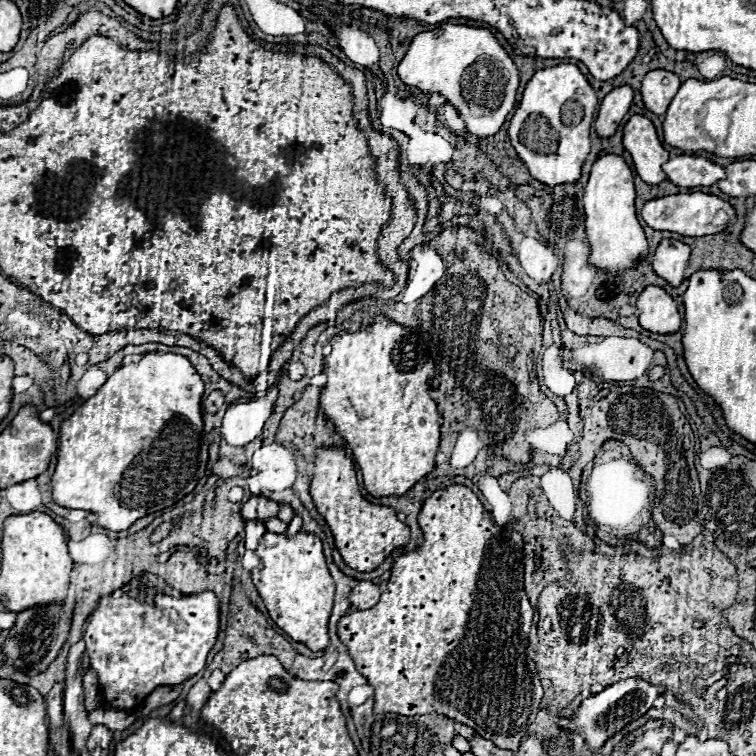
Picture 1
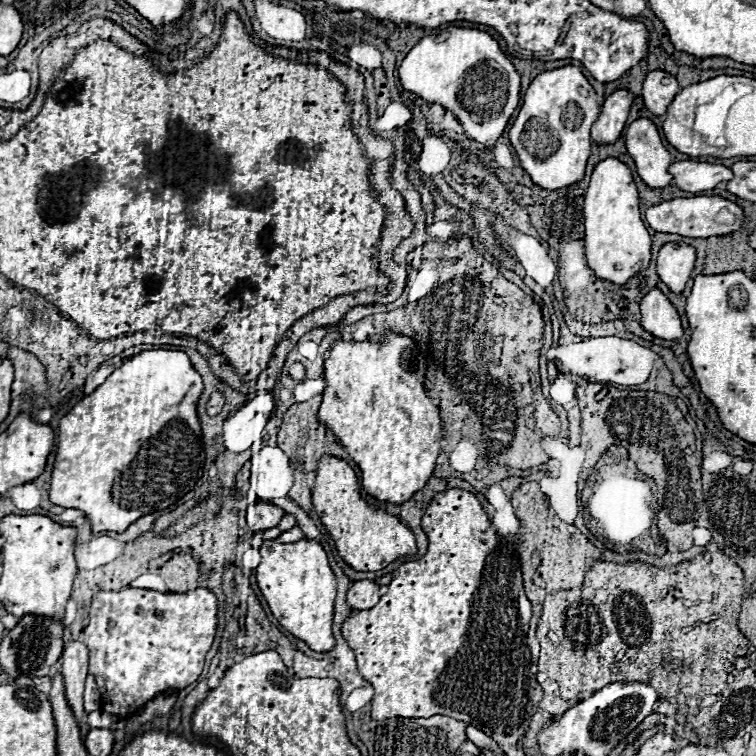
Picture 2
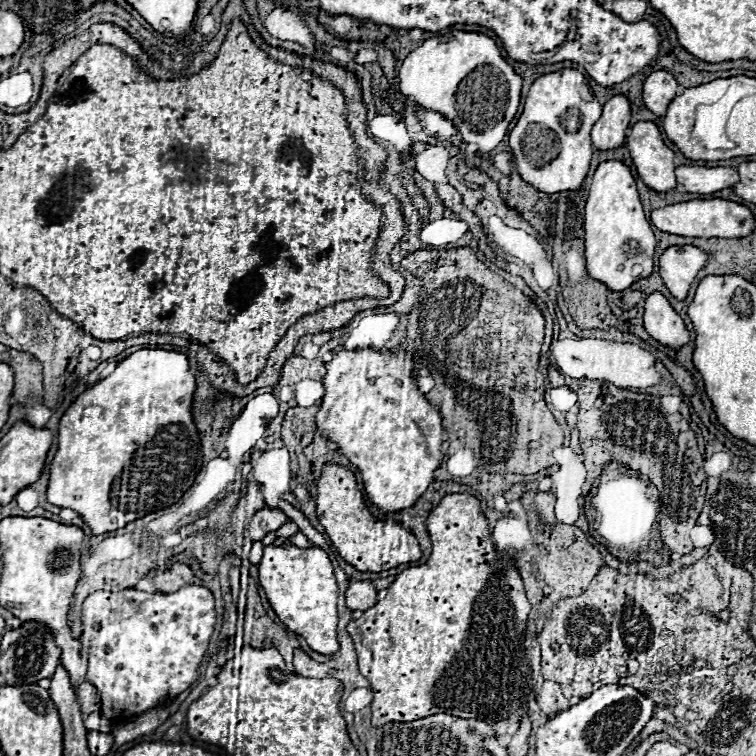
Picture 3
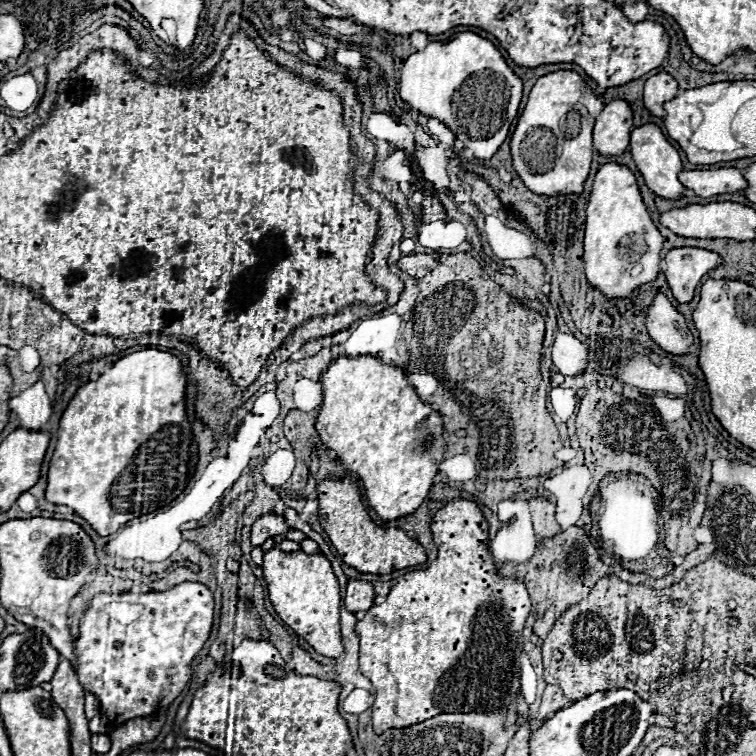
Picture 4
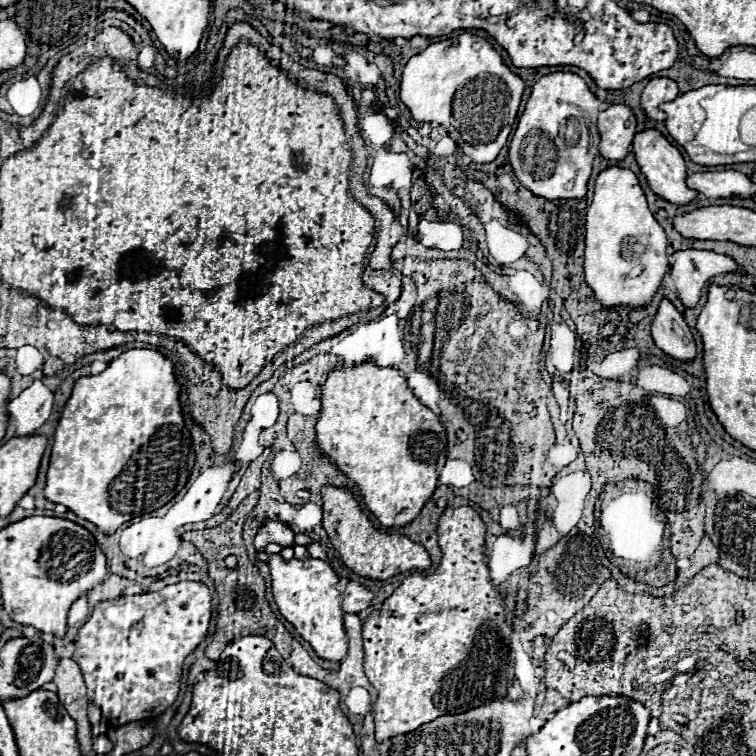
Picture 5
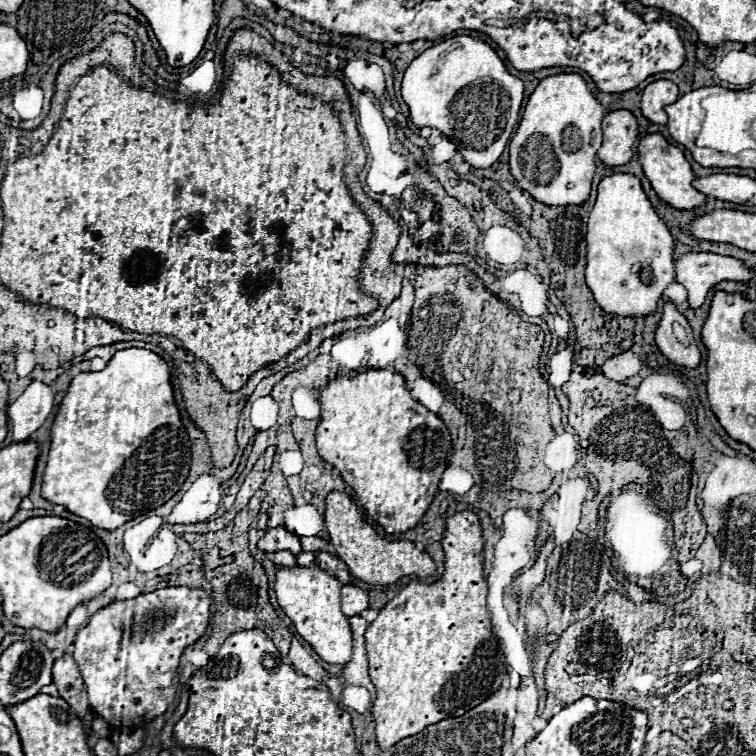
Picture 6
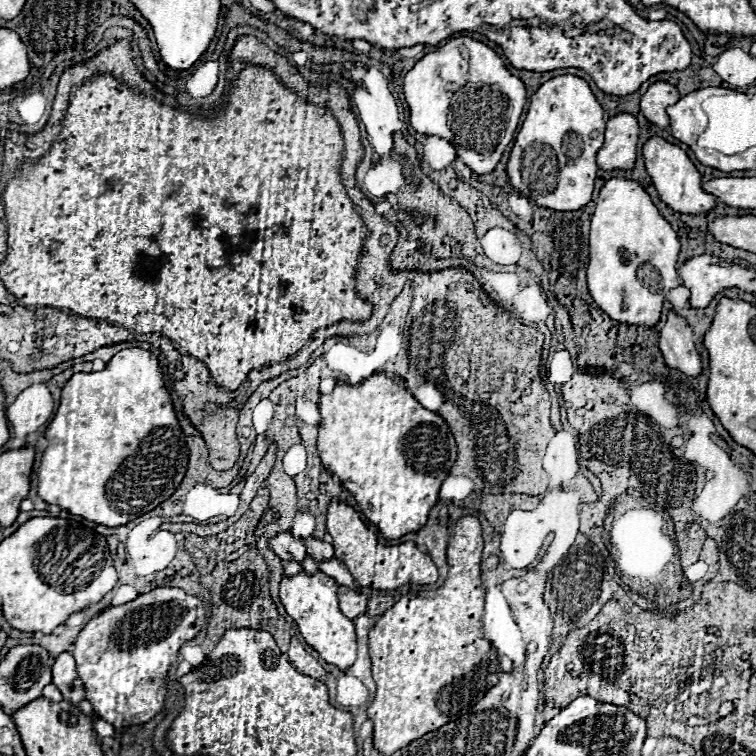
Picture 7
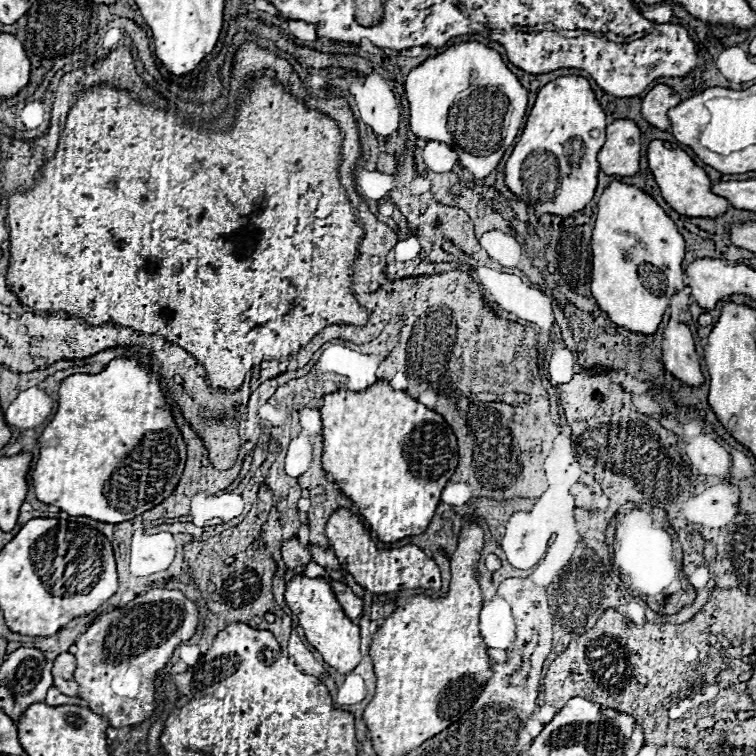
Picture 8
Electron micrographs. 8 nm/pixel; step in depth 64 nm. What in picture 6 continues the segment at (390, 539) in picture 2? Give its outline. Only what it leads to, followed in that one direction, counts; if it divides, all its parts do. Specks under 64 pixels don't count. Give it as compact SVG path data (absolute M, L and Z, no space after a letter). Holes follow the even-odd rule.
M330 492L326 496L324 524L330 534L330 544L336 548L338 558L348 566L352 576L360 578L366 584L388 586L408 574L414 574L412 578L424 580L424 578L432 576L436 570L432 558L426 552L418 550L414 542L410 542L410 540L390 542L390 540L378 536L378 532L362 518L358 506L344 492Z

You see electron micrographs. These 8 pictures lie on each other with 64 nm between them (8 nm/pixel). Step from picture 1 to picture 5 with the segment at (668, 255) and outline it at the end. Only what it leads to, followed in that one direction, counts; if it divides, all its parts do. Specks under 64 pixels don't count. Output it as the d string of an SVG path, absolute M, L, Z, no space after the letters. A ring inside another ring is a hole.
M678 250L668 256L670 278L676 284L678 296L686 308L698 304L702 290L708 286L712 276L732 272L736 268L734 260L716 254L712 250Z

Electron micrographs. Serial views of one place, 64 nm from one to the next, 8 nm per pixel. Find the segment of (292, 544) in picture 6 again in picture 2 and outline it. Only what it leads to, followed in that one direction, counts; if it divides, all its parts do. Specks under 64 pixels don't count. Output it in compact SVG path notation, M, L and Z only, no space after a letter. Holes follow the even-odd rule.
M254 502L248 506L246 510L246 520L248 520L248 528L252 532L256 530L266 530L266 528L272 528L280 522L284 510L270 504L270 502Z

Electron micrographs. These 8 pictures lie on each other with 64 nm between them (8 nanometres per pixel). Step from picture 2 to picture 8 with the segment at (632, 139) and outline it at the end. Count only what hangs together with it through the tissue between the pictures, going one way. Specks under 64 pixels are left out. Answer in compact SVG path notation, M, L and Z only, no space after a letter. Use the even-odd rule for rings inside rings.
M652 140L648 144L648 168L662 192L662 198L680 214L692 214L692 218L716 218L726 212L728 202L710 192L710 180L702 168L694 164L694 160L680 150L676 144L664 140Z

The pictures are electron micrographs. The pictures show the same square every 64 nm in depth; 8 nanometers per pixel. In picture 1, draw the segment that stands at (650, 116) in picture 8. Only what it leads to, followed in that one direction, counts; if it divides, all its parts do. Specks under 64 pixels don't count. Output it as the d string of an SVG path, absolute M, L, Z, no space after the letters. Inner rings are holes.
M652 70L642 80L642 98L648 110L654 114L664 114L668 102L672 102L676 90L680 88L680 78L668 70Z

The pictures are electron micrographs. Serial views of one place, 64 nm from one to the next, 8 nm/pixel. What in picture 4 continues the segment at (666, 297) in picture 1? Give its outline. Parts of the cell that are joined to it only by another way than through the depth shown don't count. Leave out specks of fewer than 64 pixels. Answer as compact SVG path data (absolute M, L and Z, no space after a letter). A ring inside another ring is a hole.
M658 294L646 314L646 328L650 338L672 354L686 354L694 342L692 332L686 326L686 320L676 308L668 302L664 294Z

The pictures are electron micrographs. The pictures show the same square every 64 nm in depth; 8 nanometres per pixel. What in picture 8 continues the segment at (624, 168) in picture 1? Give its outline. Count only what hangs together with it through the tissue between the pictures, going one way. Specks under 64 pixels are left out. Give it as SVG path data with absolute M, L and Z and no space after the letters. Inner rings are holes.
M610 182L598 200L592 254L590 290L598 306L616 326L654 334L672 294L684 288L684 238L674 222L640 188Z

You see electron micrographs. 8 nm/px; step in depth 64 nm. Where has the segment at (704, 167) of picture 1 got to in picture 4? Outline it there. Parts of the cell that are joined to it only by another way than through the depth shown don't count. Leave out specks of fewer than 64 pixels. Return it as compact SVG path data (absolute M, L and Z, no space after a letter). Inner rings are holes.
M718 168L718 170L682 170L678 174L682 186L690 188L698 196L716 196L726 192L744 190L746 182L742 172L736 168Z

